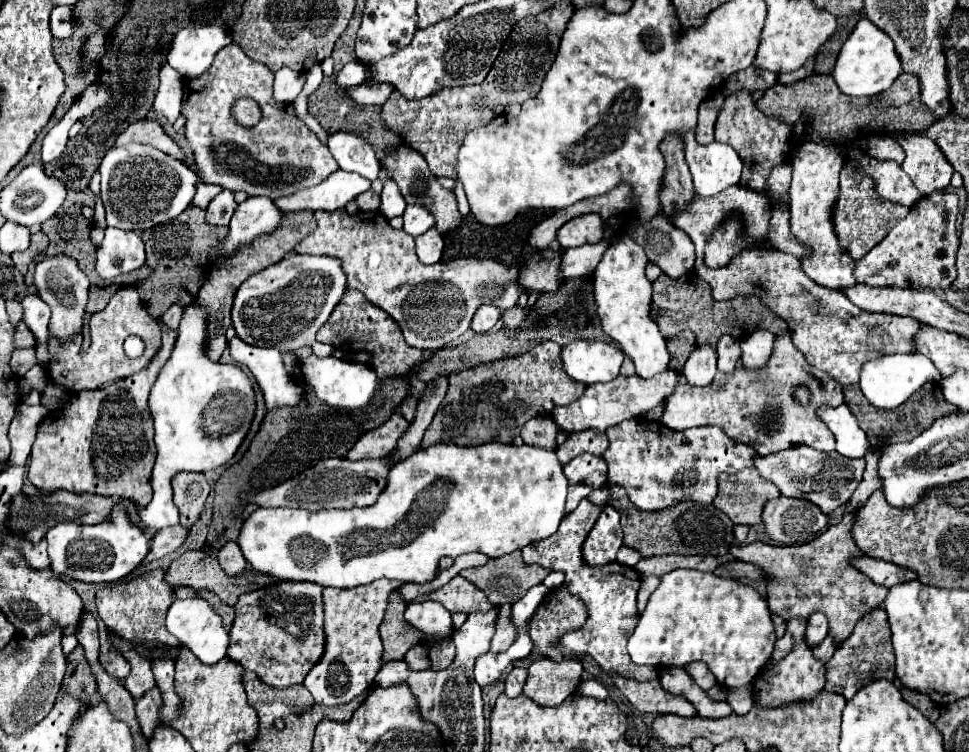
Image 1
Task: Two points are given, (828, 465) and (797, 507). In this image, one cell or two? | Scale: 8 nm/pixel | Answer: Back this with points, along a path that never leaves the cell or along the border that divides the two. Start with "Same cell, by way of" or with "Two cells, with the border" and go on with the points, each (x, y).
Two cells, with the border (780, 495), (791, 498), (804, 498), (819, 506), (829, 516)

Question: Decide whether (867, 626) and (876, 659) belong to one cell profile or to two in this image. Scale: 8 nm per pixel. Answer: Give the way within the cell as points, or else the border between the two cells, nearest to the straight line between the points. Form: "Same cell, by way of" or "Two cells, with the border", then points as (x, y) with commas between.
Same cell, by way of (872, 645)

